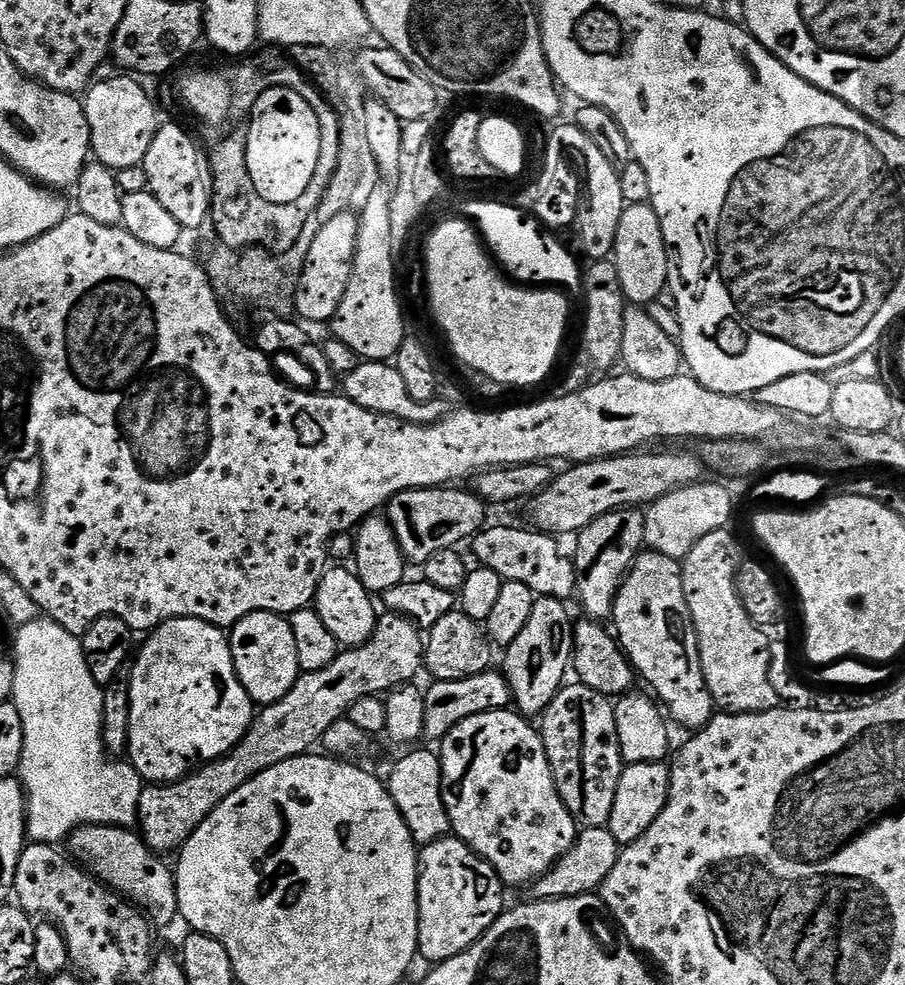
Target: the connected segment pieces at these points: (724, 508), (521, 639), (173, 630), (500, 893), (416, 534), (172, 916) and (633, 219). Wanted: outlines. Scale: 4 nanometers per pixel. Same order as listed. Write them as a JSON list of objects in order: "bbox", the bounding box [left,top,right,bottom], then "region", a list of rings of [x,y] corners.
[{"bbox":[644,483,732,561],"region":[[[708,483],[686,484],[647,505],[644,512],[644,542],[651,551],[661,552],[671,560],[683,561],[690,550],[694,550],[694,546],[706,538],[706,534],[714,534],[729,527],[732,496],[722,485]]]},{"bbox":[502,597,574,717],"region":[[[537,597],[525,629],[505,649],[502,671],[511,686],[513,703],[525,717],[537,717],[548,708],[570,670],[574,656],[574,622],[566,608],[567,605],[556,597]]]},{"bbox":[126,618,254,784],"region":[[[178,618],[159,624],[145,640],[148,641],[141,648],[139,645],[131,665],[130,738],[126,756],[141,780],[172,784],[188,775],[198,762],[210,764],[232,752],[252,725],[254,705],[234,670],[232,646],[225,629],[198,618]]]},{"bbox":[418,834,506,965],"region":[[[449,834],[443,840],[423,845],[418,856],[420,877],[418,878],[418,952],[421,957],[432,960],[433,965],[454,958],[478,942],[505,911],[504,891],[506,885],[500,875],[484,861],[468,844]]]},{"bbox":[386,486,486,566],"region":[[[437,486],[434,488],[411,488],[408,492],[400,492],[386,505],[386,519],[391,526],[392,532],[396,535],[396,541],[400,544],[400,549],[405,561],[409,565],[416,564],[422,566],[436,551],[456,548],[460,543],[467,541],[476,535],[481,528],[485,527],[484,511],[486,505],[475,491],[463,492],[460,486]]]},{"bbox":[66,824,180,929],"region":[[[84,824],[74,829],[66,841],[66,848],[72,859],[88,875],[96,877],[101,884],[107,884],[113,892],[150,914],[157,929],[177,923],[180,907],[173,869],[169,865],[167,868],[160,861],[163,859],[149,848],[144,837],[133,831],[131,827]]]},{"bbox":[614,203,670,306],"region":[[[629,203],[622,214],[622,222],[618,222],[618,234],[614,249],[614,263],[618,270],[618,278],[622,282],[622,296],[632,306],[648,306],[661,299],[665,295],[668,286],[668,261],[670,249],[666,246],[662,226],[658,222],[658,214],[652,208],[651,203]]]}]

